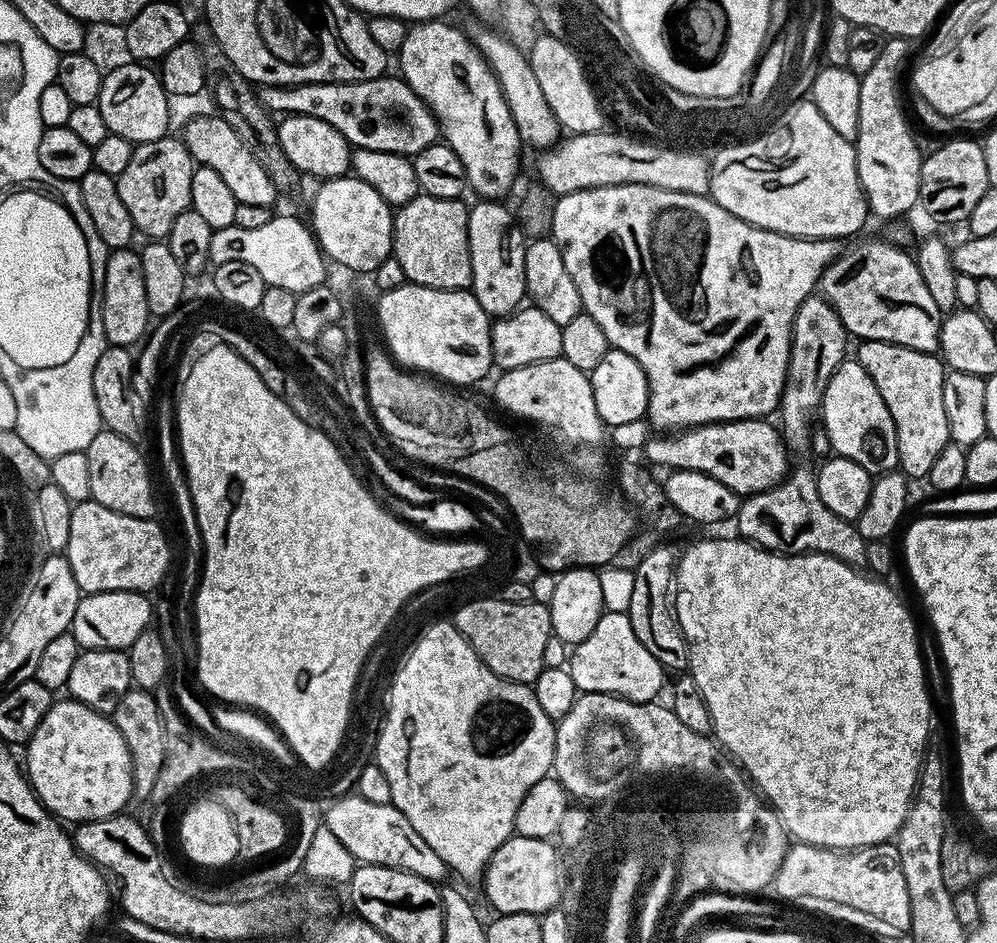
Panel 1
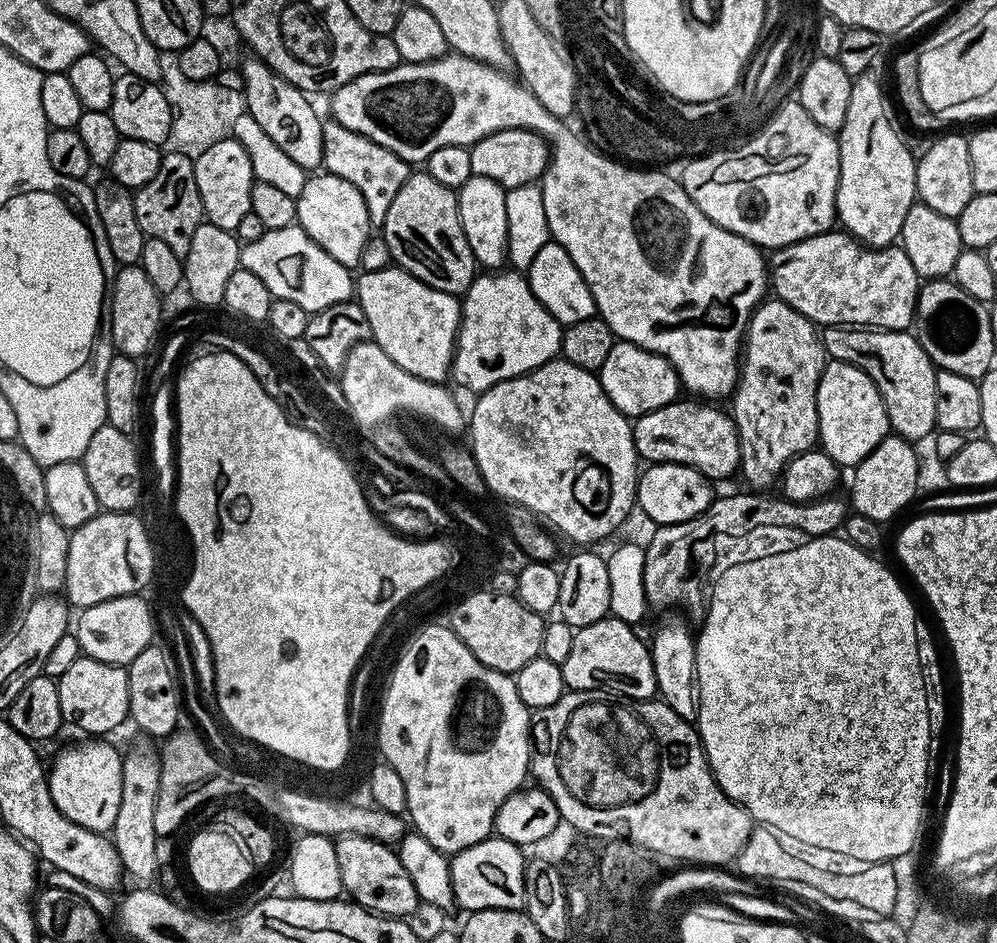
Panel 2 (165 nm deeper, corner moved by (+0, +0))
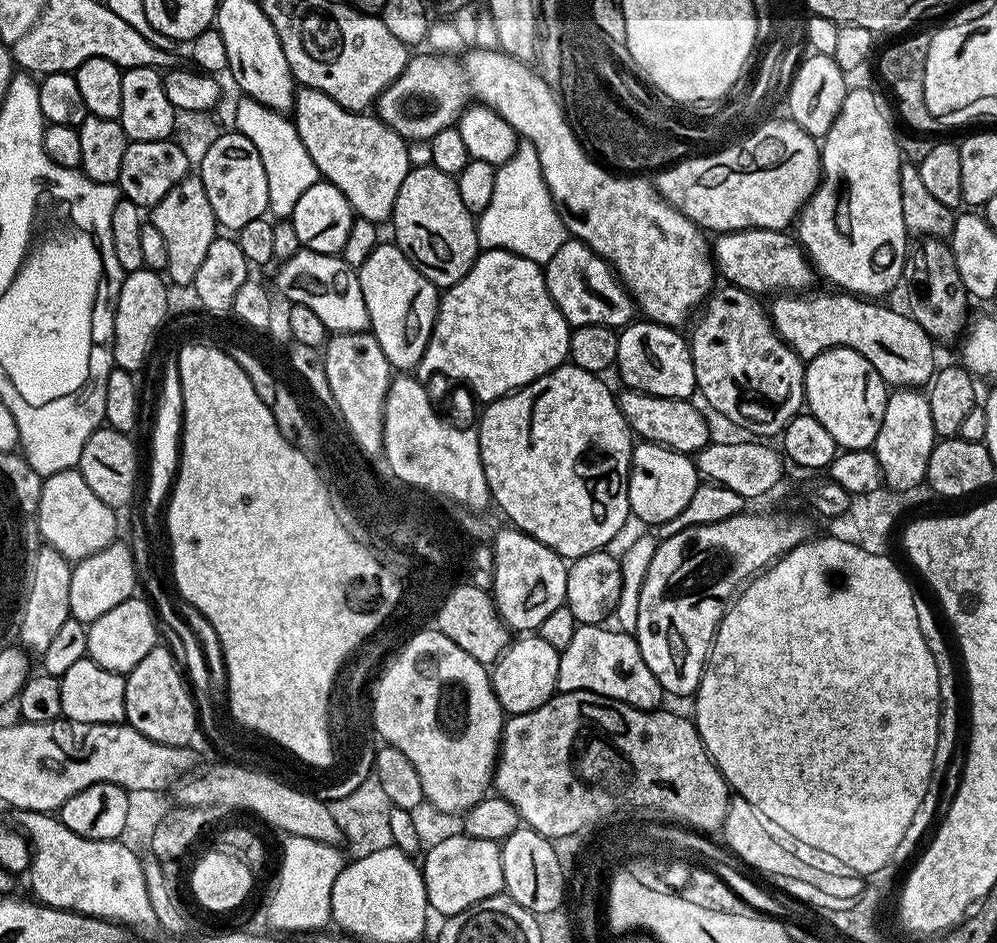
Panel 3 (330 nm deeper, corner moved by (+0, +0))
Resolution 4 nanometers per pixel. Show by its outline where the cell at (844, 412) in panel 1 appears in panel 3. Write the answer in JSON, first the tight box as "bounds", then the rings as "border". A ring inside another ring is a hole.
{"bounds":[804,348,889,449],"border":[[[831,348],[818,354],[818,358],[807,361],[804,370],[807,411],[830,432],[830,437],[841,449],[871,449],[875,445],[889,395],[889,385],[860,352]]]}

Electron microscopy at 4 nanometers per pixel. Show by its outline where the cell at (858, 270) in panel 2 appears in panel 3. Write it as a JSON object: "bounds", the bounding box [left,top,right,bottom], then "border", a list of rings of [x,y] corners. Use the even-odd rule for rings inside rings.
{"bounds":[711,228,814,294],"border":[[[747,228],[737,232],[722,232],[711,245],[715,267],[733,288],[761,294],[804,294],[813,287],[814,269],[795,235],[781,230],[771,232],[765,228]]]}

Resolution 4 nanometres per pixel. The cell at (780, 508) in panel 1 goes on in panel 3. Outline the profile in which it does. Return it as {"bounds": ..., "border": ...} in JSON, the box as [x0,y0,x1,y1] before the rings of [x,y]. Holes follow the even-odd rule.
{"bounds":[690,287,805,438],"border":[[[723,287],[709,295],[696,325],[695,320],[691,325],[690,347],[699,395],[704,395],[718,415],[745,428],[745,433],[756,438],[779,437],[805,407],[805,361],[786,346],[772,324],[769,309],[763,308],[753,293]]]}

